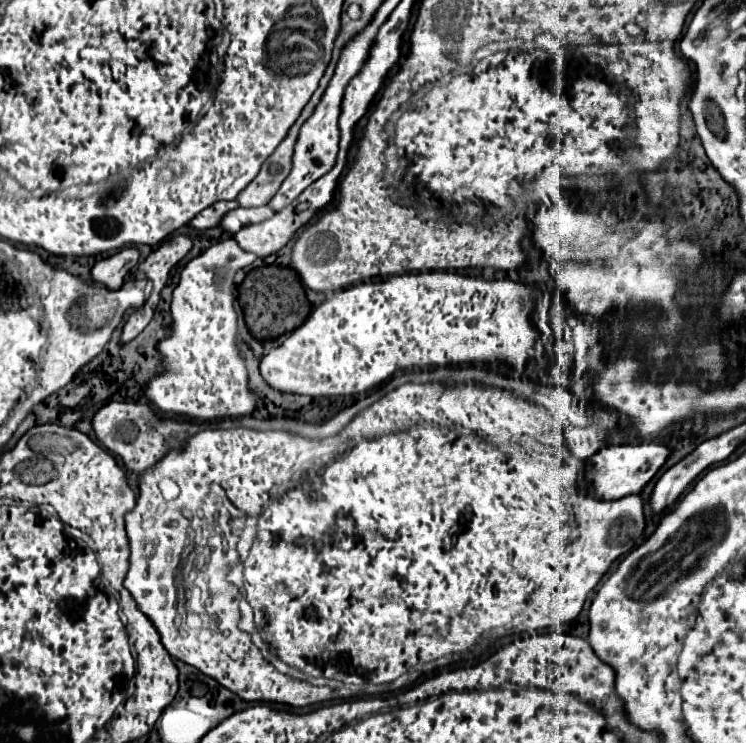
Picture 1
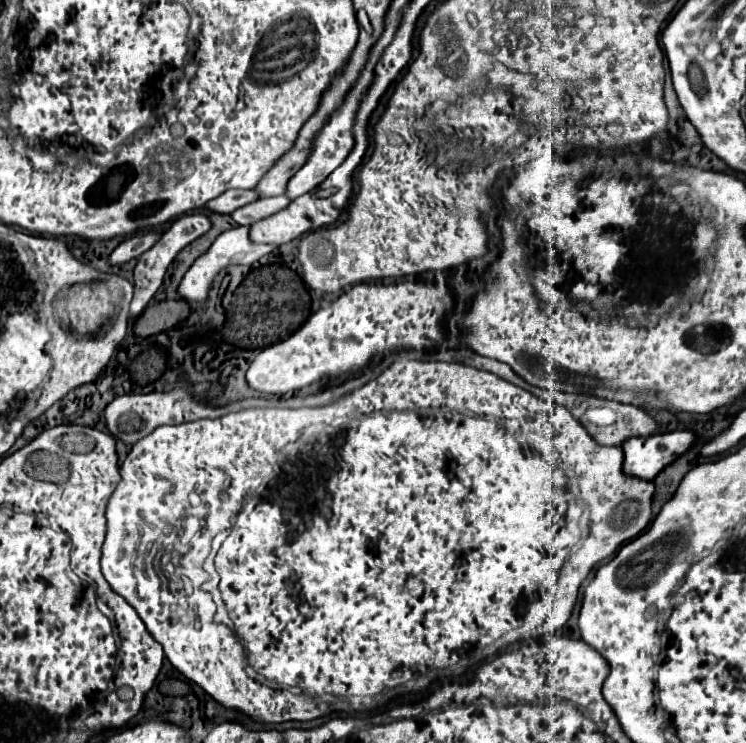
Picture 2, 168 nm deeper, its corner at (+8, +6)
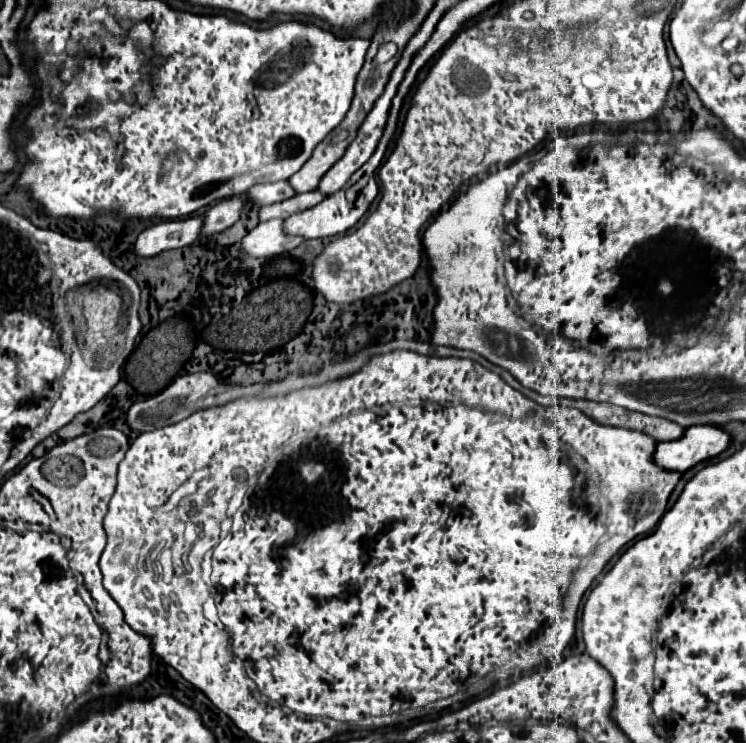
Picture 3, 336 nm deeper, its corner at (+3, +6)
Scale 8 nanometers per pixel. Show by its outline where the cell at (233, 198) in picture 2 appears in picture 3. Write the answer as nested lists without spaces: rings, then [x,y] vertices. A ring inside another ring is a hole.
[[[278,181],[278,183],[264,183],[264,185],[254,185],[248,191],[250,199],[262,205],[272,205],[284,199],[290,199],[296,195],[296,191],[290,187],[288,181]]]

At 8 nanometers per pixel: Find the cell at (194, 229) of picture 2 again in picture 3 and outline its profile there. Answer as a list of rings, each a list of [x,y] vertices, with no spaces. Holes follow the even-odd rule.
[[[240,197],[234,199],[224,199],[216,203],[206,215],[204,215],[204,229],[202,235],[214,235],[220,233],[228,227],[232,227],[238,221],[238,215],[242,213],[244,201]]]

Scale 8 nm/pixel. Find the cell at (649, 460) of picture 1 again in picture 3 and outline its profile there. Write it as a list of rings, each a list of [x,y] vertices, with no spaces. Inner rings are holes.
[[[694,425],[686,429],[686,435],[678,441],[658,443],[654,459],[662,469],[688,471],[690,467],[712,459],[726,451],[730,445],[730,433],[716,425]]]

